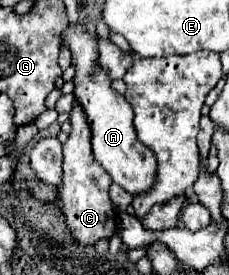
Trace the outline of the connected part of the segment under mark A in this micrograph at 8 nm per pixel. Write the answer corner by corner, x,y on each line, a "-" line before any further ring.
68,24
68,28
60,34
60,38
62,38
62,46
68,48
72,54
72,66
76,68
74,96
78,106
84,110
86,122
90,124
92,152
96,162
126,192
140,194
150,190
154,182
156,158
150,148
146,148
144,144
136,140
136,128
134,128
134,116
132,116
134,112
130,104
126,104
126,98
112,88
108,70
100,66
100,52
98,52
96,38
88,34
84,24

